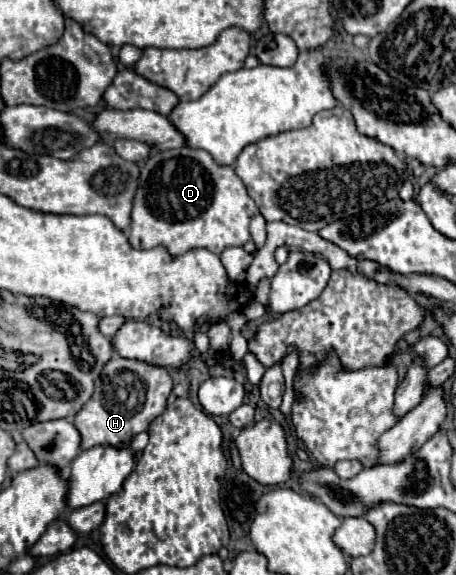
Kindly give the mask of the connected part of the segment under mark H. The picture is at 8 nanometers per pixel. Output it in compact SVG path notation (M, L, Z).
M114 354L102 376L96 380L94 396L74 418L74 424L82 434L82 448L126 446L138 432L144 432L150 422L164 412L170 392L172 378L166 368L142 364L140 360L128 360Z

